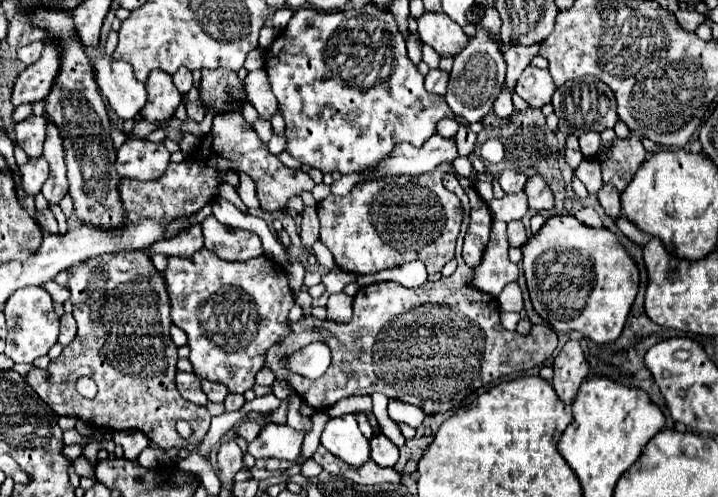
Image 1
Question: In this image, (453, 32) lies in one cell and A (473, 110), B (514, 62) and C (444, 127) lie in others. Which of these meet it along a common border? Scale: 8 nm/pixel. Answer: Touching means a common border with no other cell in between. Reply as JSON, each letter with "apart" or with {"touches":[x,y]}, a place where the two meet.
{"A":{"touches":[462,48]},"B":"apart","C":"apart"}

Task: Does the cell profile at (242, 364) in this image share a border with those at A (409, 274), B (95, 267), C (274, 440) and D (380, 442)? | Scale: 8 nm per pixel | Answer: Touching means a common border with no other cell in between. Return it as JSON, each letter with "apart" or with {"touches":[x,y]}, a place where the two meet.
{"A":"apart","B":{"touches":[169,299]},"C":"apart","D":"apart"}

